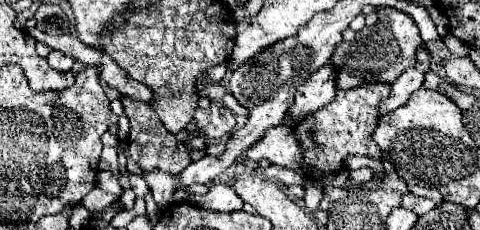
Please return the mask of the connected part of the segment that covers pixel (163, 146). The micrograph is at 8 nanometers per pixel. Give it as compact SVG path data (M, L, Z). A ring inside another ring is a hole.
M121 96L121 104L123 104L123 112L131 122L131 134L127 138L129 144L129 152L131 158L143 168L143 170L165 170L165 172L173 172L179 174L181 170L187 168L187 164L191 164L191 144L179 142L169 130L163 128L163 124L159 122L159 116L155 114L155 110L151 110L151 106L143 100L135 100L129 96Z

